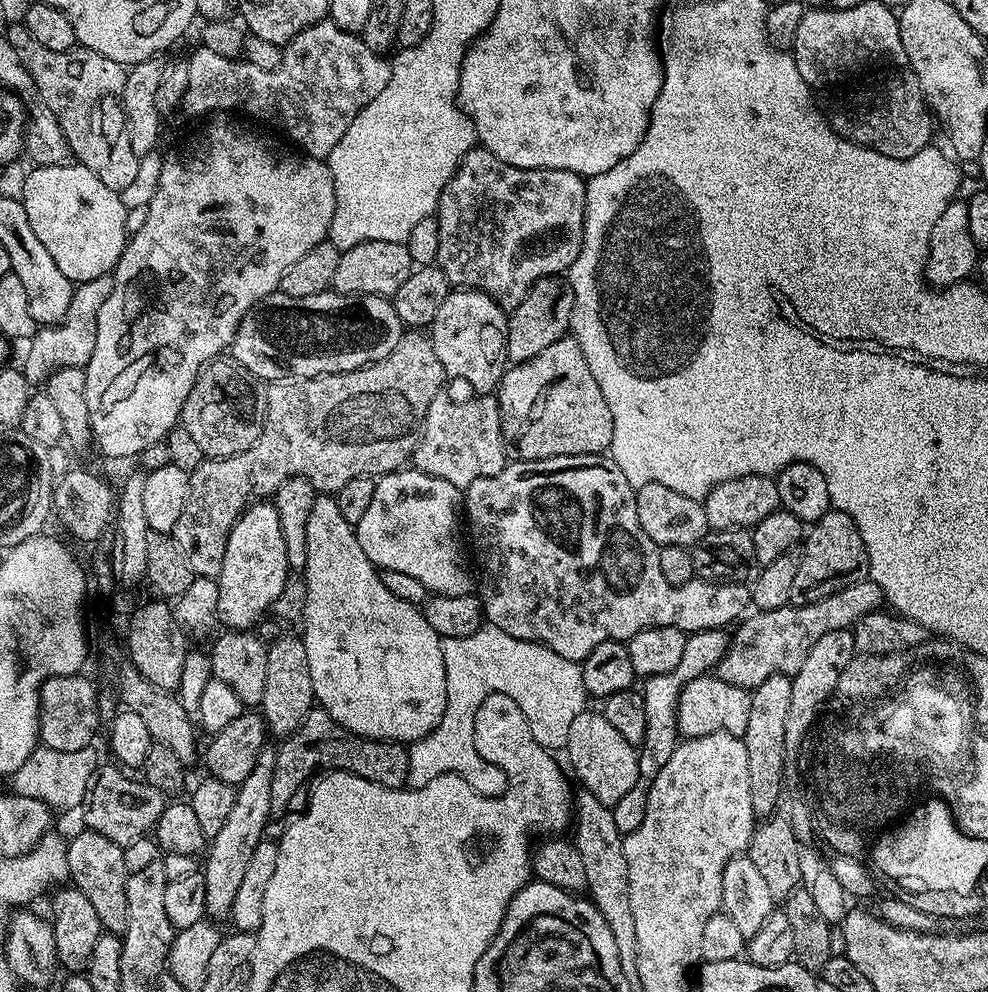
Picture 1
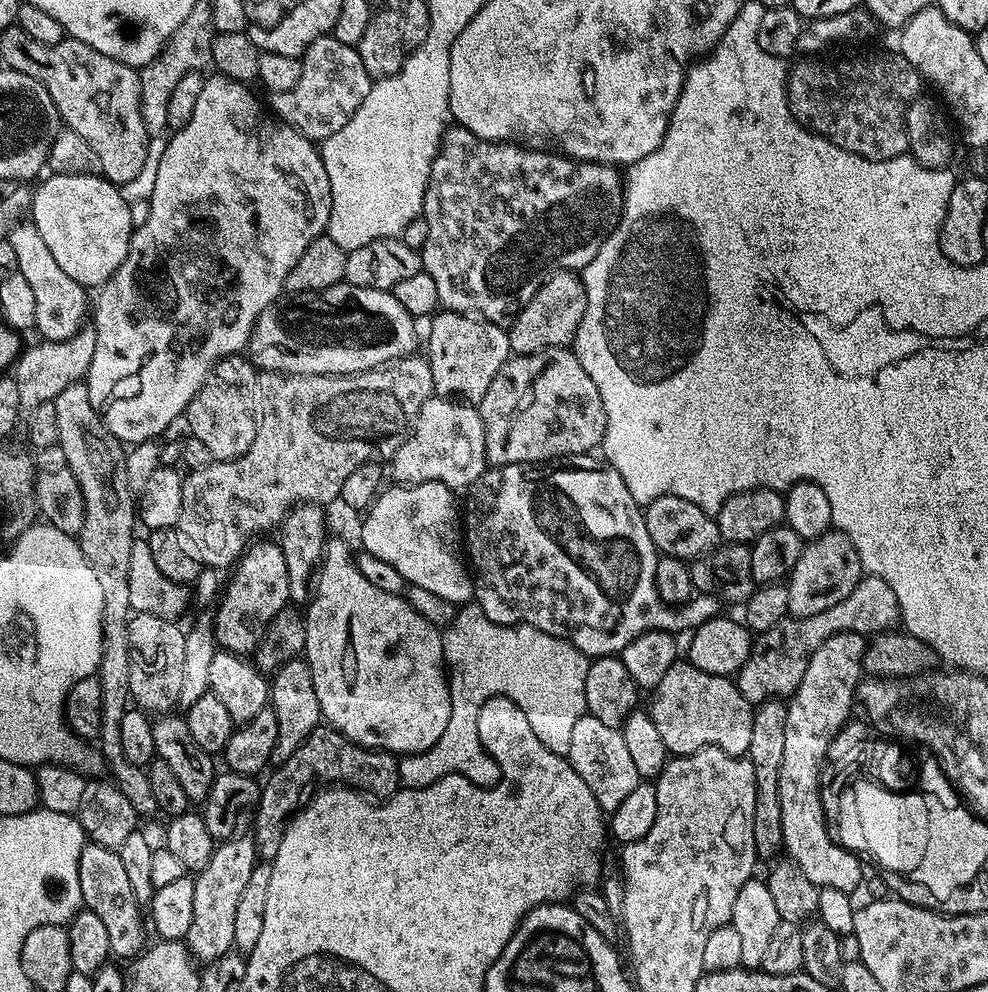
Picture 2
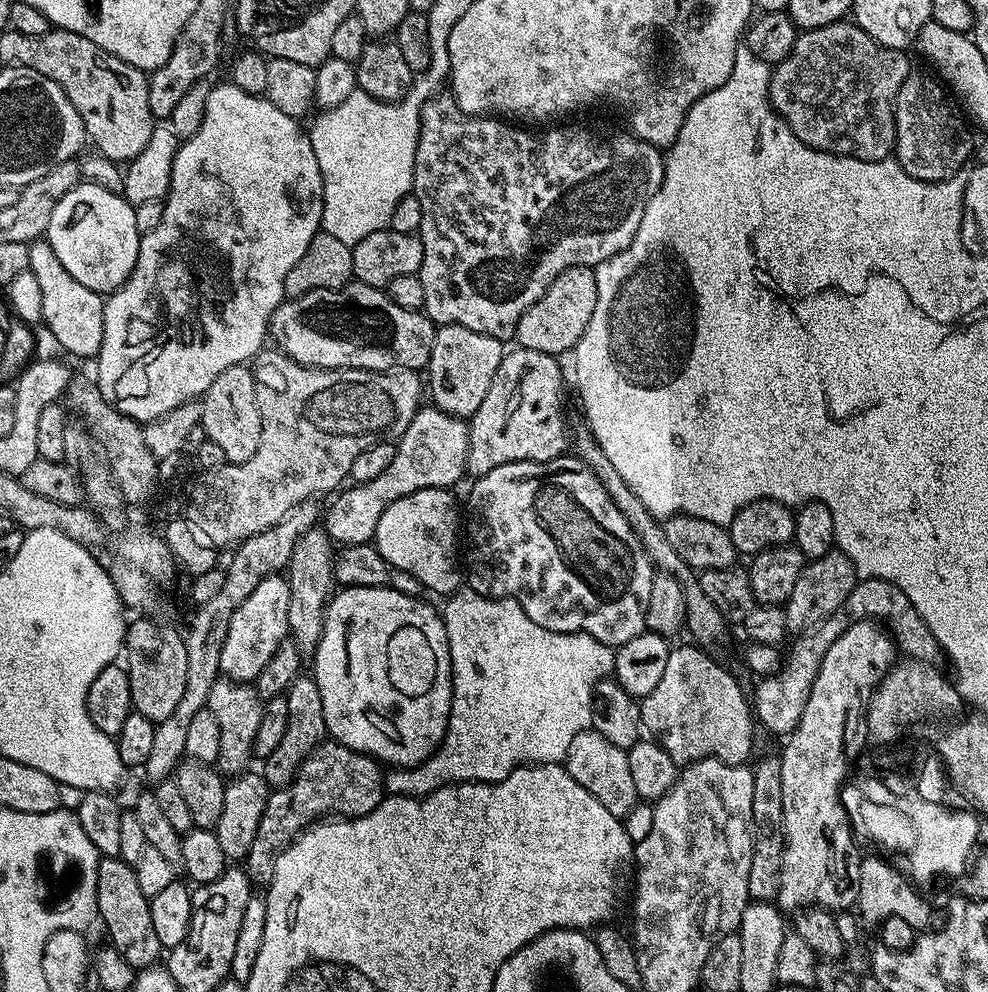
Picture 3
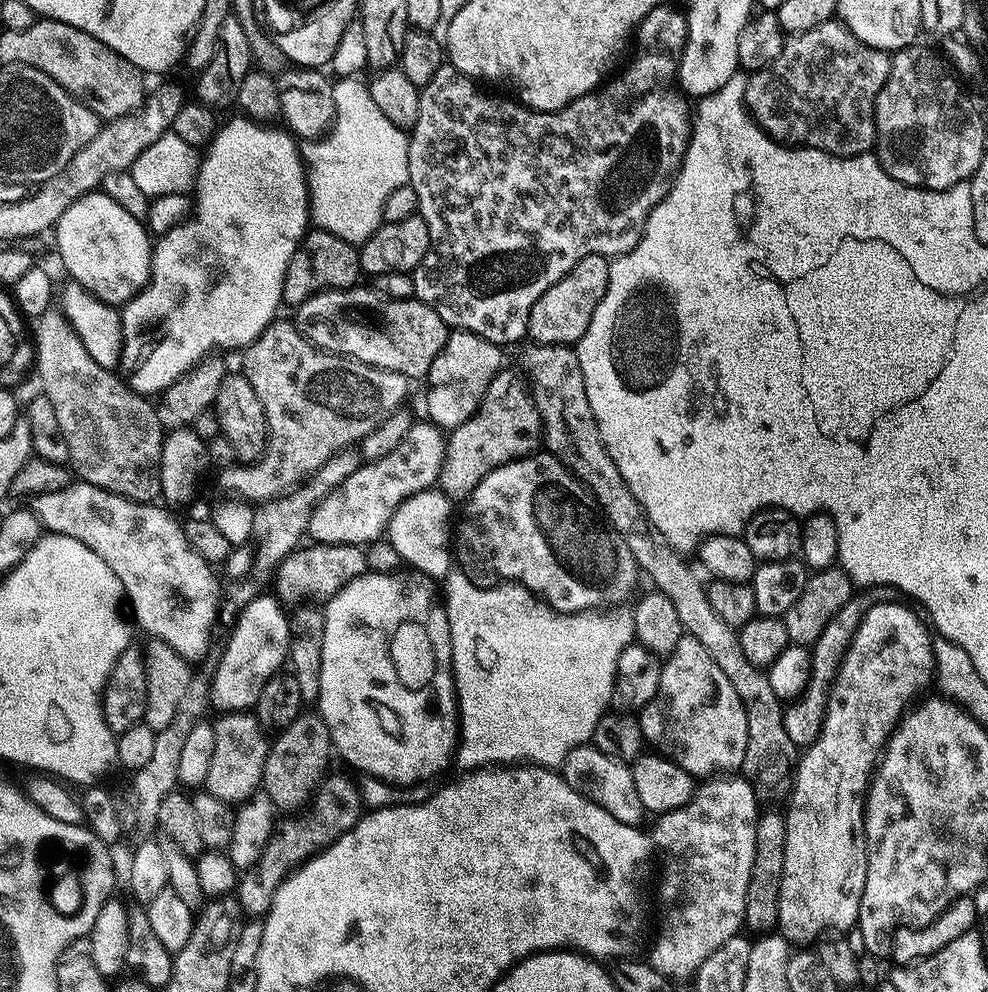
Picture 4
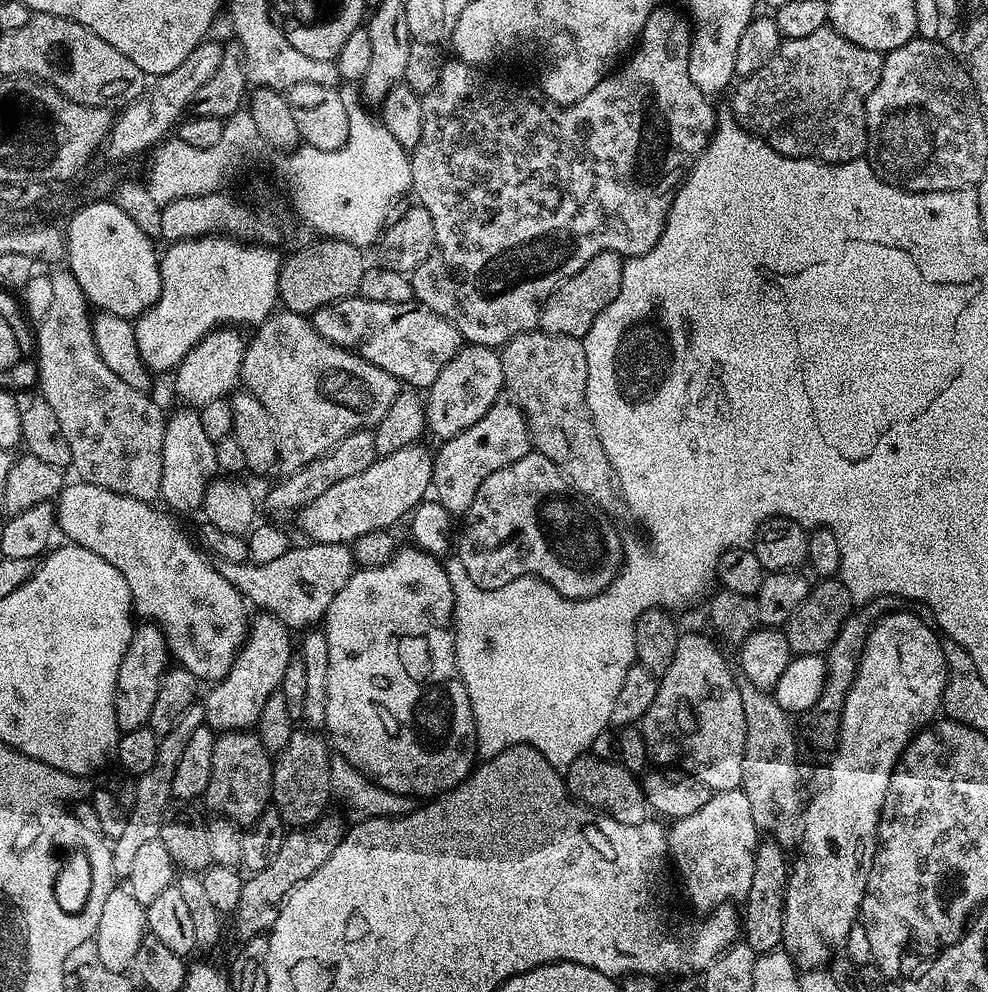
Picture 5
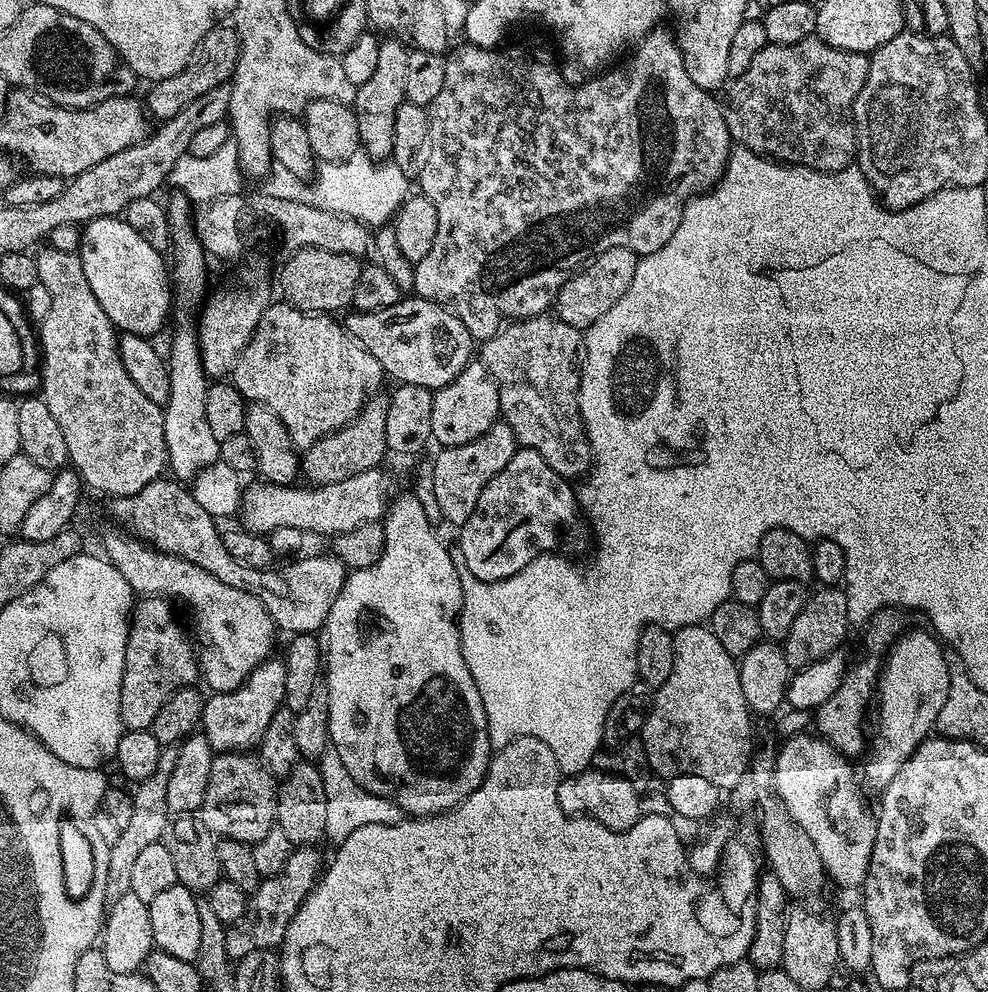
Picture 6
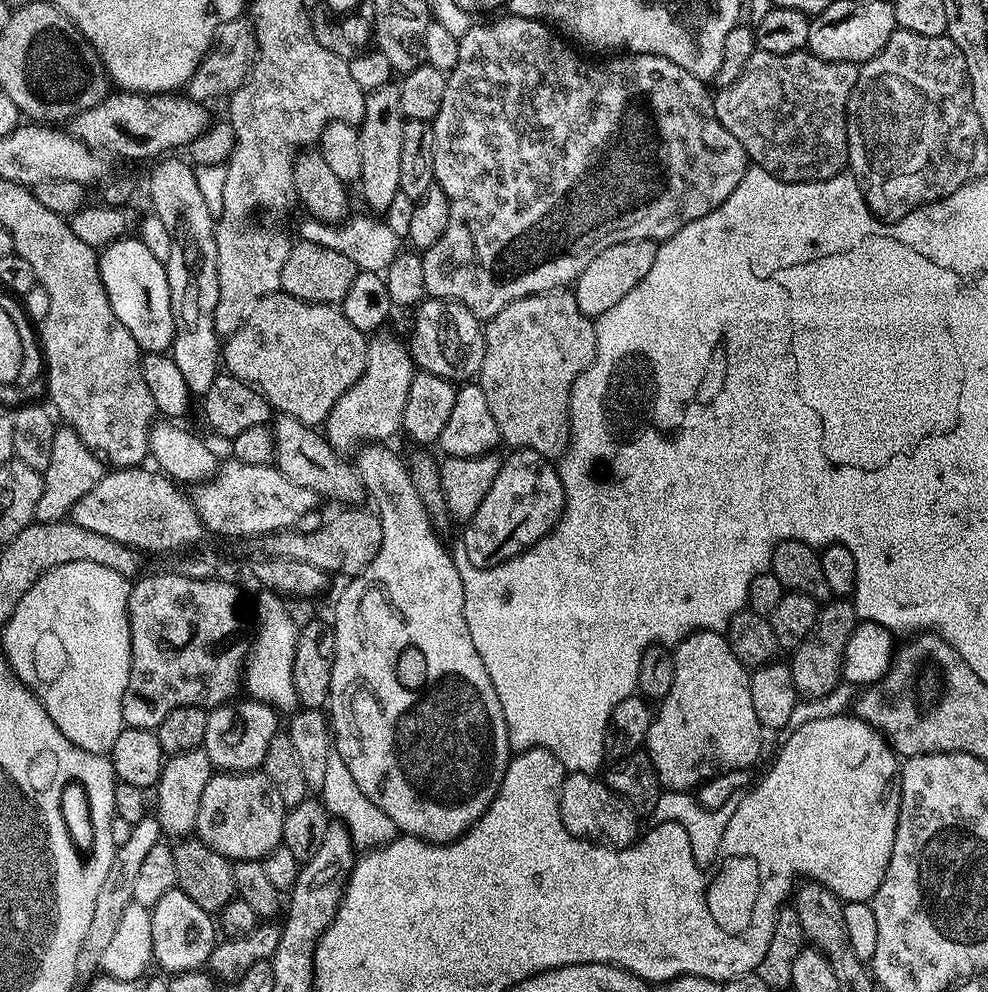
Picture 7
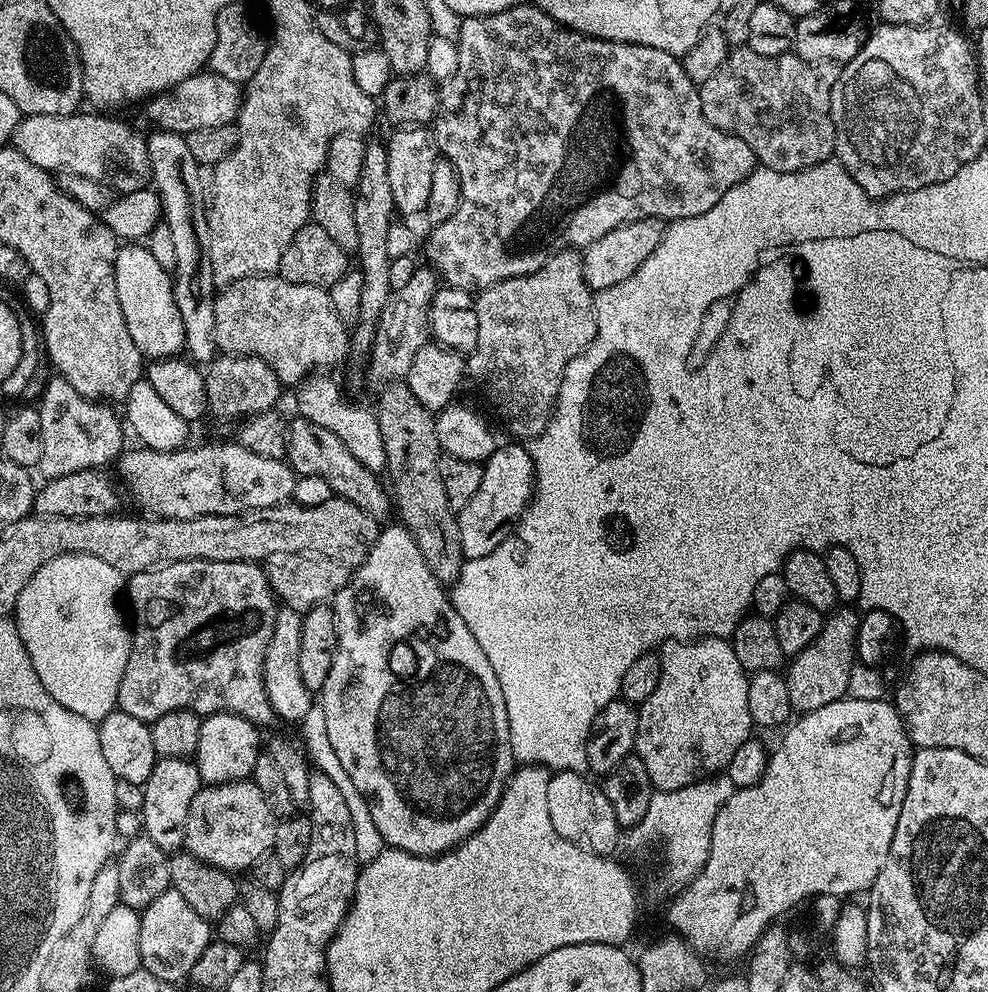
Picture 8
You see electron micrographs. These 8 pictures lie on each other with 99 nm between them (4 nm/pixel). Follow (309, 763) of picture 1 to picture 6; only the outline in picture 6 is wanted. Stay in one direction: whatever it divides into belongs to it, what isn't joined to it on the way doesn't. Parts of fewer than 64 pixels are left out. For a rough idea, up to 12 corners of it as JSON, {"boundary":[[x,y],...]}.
{"boundary":[[293,847],[286,866],[261,879],[248,909],[227,925],[234,962],[276,950],[326,860]]}

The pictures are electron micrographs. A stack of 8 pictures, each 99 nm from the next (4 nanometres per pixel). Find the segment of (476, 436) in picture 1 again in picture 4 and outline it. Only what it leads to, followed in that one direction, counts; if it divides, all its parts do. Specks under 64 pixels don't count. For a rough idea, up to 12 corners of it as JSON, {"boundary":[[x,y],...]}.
{"boundary":[[412,423],[314,510],[315,543],[372,544],[439,481],[435,424]]}

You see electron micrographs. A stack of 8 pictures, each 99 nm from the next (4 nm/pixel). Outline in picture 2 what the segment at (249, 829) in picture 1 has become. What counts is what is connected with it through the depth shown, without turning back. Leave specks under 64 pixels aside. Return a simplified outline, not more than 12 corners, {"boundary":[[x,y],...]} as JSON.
{"boundary":[[251,835],[219,841],[195,873],[193,961],[233,951],[238,898],[257,863]]}

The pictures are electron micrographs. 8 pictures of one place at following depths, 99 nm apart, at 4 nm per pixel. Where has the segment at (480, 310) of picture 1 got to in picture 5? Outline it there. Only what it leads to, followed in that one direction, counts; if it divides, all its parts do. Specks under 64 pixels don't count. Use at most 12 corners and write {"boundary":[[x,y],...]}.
{"boundary":[[465,343],[427,389],[443,442],[501,399],[499,351]]}

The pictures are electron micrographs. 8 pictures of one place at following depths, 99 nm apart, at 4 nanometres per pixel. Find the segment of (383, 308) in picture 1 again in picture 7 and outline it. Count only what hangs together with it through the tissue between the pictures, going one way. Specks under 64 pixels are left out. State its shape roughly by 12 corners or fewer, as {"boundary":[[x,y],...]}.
{"boundary":[[428,298],[406,347],[413,365],[468,382],[484,329],[466,306]]}

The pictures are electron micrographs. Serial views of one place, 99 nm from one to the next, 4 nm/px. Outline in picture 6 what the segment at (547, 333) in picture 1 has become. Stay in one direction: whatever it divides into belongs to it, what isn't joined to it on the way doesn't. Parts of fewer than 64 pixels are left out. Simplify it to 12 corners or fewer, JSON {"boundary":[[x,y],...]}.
{"boundary":[[611,248],[556,292],[555,315],[587,330],[630,290],[637,253]]}

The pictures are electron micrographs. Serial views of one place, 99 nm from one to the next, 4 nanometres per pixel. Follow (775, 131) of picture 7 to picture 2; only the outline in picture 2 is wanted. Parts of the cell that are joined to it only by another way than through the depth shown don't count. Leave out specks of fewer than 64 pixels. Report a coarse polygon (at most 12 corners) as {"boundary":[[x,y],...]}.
{"boundary":[[899,51],[800,58],[792,116],[842,150],[908,152],[922,78]]}

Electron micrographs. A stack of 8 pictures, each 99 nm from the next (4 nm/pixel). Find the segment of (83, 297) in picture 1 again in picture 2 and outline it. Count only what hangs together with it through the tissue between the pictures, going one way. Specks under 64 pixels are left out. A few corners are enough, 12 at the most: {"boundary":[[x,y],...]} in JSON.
{"boundary":[[95,327],[25,347],[21,409],[52,402],[94,362]]}

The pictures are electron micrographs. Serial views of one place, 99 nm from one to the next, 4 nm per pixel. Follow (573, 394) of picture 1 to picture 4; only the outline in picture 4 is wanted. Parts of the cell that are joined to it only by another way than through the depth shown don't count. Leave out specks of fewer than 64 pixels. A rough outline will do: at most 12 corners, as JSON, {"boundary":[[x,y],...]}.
{"boundary":[[511,366],[451,429],[438,488],[468,497],[533,455],[542,421]]}

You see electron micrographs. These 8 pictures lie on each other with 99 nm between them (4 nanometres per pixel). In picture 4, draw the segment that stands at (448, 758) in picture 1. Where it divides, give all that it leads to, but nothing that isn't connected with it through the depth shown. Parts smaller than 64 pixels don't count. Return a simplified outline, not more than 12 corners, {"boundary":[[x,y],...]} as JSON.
{"boundary":[[443,577],[455,767],[563,765],[627,623]]}

